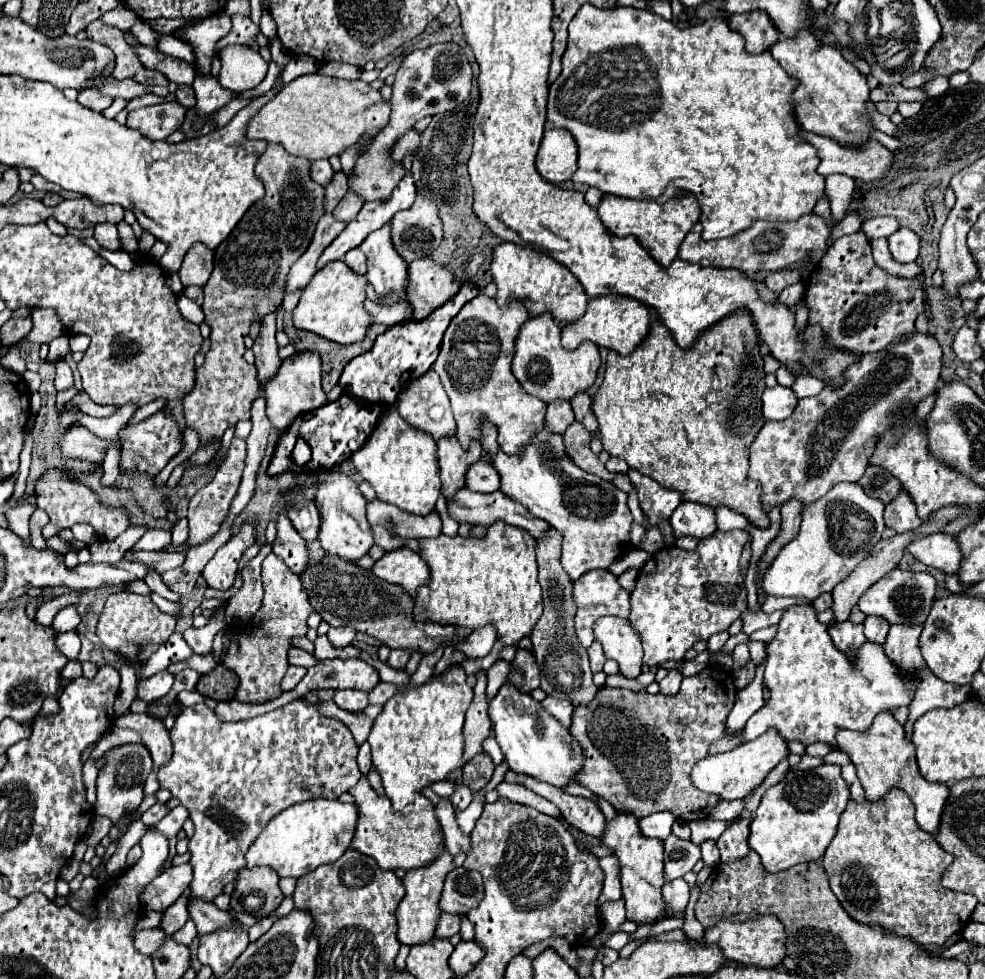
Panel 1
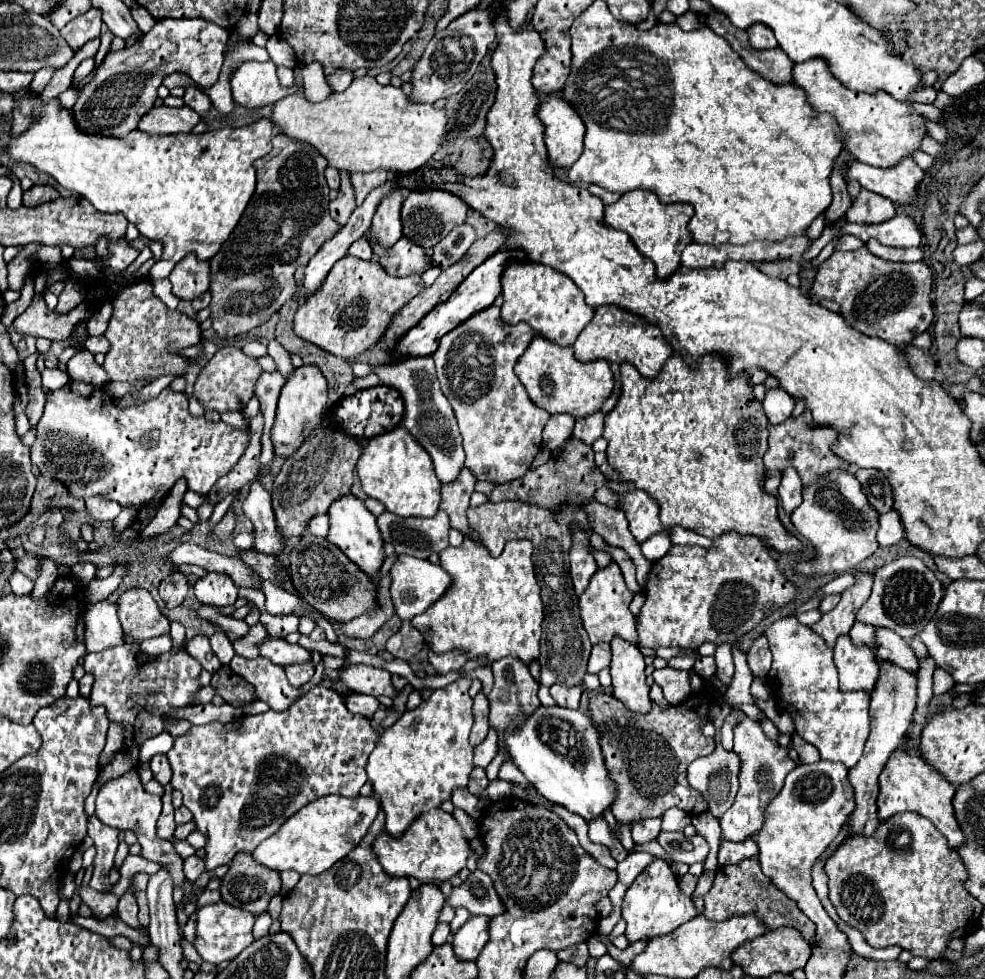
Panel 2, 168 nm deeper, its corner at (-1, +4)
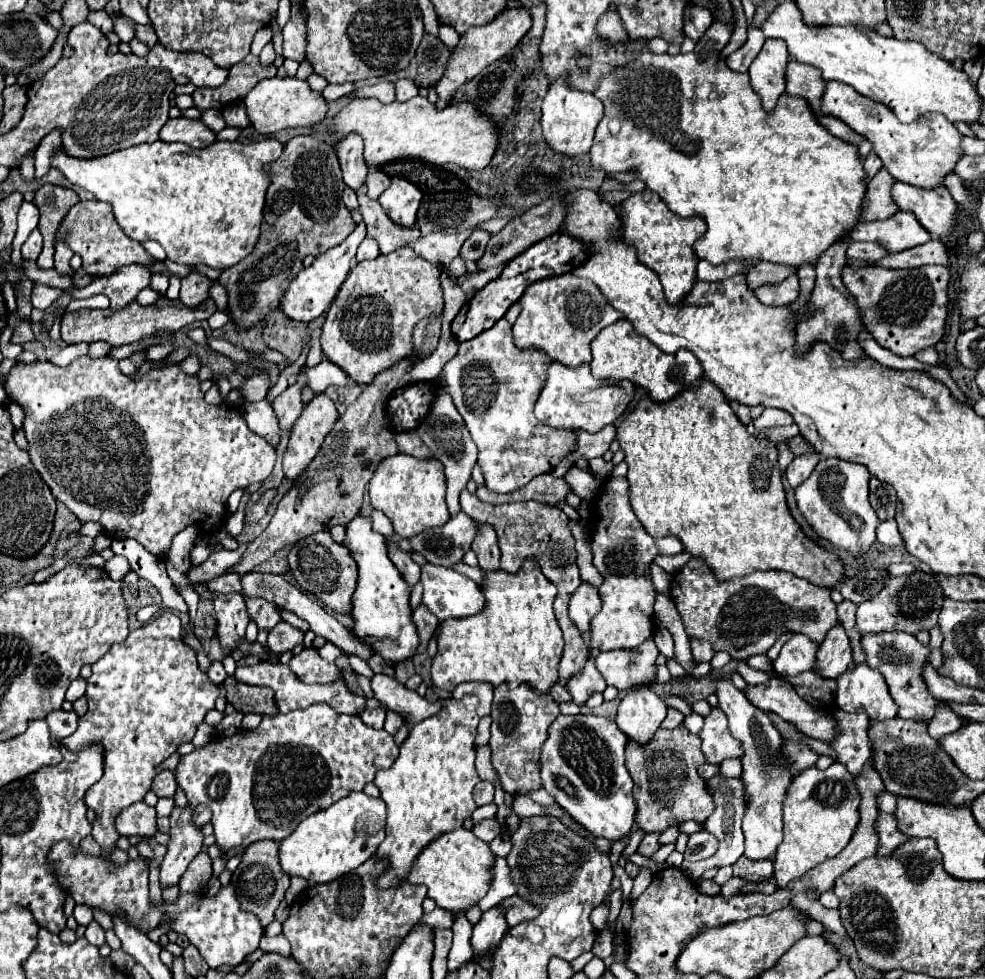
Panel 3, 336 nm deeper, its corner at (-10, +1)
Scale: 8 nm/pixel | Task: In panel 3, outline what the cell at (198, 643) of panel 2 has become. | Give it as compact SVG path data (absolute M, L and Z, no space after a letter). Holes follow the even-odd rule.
M212 661L212 663L210 663L210 667L208 667L208 677L210 677L210 681L216 683L216 685L220 685L220 683L226 679L226 671L224 671L224 667L222 667L222 661Z

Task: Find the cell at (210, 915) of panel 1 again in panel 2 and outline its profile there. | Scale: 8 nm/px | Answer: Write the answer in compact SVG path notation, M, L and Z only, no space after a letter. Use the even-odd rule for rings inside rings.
M131 770L127 774L123 774L121 778L115 778L111 782L107 782L105 786L101 786L99 794L97 794L97 808L95 808L95 816L111 826L111 828L117 828L117 830L133 830L139 844L141 844L141 854L145 860L155 860L157 864L161 866L167 866L169 874L173 876L173 882L175 886L183 888L185 894L189 894L193 890L193 884L191 882L185 882L185 876L183 876L183 860L179 858L179 854L175 852L173 844L167 842L167 840L161 840L155 832L155 822L161 814L161 796L153 796L153 794L147 794L143 790L143 784L139 782L139 774L137 770Z

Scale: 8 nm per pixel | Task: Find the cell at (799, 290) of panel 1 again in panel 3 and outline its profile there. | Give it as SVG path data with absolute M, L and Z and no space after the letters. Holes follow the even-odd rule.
M790 275L778 285L762 285L760 289L756 289L756 297L764 305L788 305L796 301L798 295L800 295L798 275Z

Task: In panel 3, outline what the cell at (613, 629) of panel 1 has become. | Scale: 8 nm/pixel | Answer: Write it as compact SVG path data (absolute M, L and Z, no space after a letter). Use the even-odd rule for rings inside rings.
M644 683L626 691L618 705L616 725L622 733L638 743L652 739L654 731L666 717L666 705L652 689L652 683Z

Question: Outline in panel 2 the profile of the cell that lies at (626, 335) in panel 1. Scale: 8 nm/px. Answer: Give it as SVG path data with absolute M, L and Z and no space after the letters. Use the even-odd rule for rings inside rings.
M599 306L595 310L593 320L583 328L583 332L577 336L575 344L575 358L579 362L593 362L593 360L607 360L607 362L629 362L633 364L643 378L651 380L659 374L667 358L673 354L671 346L663 338L661 330L657 326L651 326L643 318L637 318L635 314L621 310L617 306Z

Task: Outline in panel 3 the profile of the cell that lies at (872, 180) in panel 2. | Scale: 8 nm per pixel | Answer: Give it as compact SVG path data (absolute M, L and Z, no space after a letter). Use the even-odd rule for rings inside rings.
M892 183L892 199L902 211L910 211L928 229L932 239L946 237L954 225L956 201L944 185L922 189L908 183Z

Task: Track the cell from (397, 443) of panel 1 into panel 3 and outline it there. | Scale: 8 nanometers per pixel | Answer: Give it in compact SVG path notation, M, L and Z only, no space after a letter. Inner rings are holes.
M406 453L386 457L376 467L368 493L372 507L380 509L392 521L394 531L400 537L412 537L428 527L440 527L450 519L446 509L444 465L436 459L416 459Z

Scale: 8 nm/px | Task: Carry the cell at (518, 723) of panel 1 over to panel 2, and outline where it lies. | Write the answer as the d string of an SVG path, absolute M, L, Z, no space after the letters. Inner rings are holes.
M539 706L527 722L507 730L505 742L515 766L549 802L585 820L603 818L603 812L615 802L617 786L607 774L599 732L587 712L563 706Z

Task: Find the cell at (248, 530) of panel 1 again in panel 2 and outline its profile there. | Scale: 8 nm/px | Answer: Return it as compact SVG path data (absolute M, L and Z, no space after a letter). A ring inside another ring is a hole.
M209 572L193 586L195 598L207 606L231 606L237 600L237 586L227 574Z

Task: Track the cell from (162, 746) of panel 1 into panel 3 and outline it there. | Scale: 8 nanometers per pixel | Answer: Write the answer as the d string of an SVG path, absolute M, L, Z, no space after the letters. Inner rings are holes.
M162 771L160 775L154 777L154 783L152 783L152 791L158 795L158 797L174 797L174 791L176 791L176 779L174 779L174 771Z

